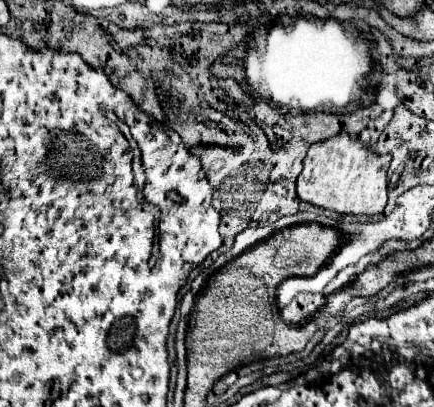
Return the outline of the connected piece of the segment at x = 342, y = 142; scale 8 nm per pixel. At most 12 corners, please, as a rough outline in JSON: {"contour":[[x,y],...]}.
{"contour":[[359,137],[313,143],[301,201],[353,215],[383,213],[391,155]]}

